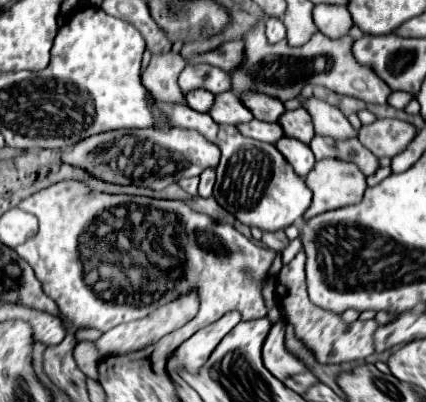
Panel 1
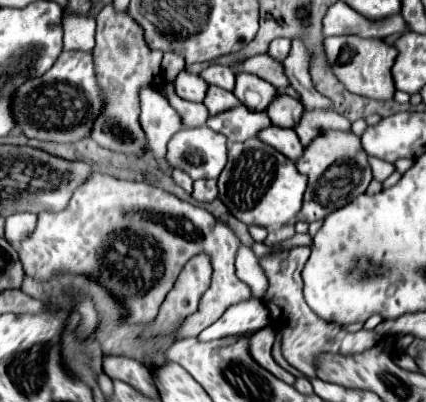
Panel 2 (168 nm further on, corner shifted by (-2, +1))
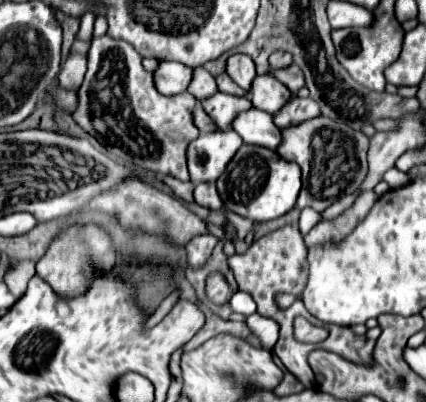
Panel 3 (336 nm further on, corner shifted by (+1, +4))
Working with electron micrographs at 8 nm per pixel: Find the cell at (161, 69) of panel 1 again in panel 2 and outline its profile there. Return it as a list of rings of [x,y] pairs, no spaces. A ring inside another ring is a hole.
[[[169,79],[163,81],[163,89],[165,89],[165,97],[167,97],[169,105],[181,115],[181,121],[183,121],[185,127],[201,127],[201,125],[205,125],[205,121],[209,119],[209,113],[207,113],[203,103],[189,103],[189,101],[177,97],[173,81],[169,81]]]

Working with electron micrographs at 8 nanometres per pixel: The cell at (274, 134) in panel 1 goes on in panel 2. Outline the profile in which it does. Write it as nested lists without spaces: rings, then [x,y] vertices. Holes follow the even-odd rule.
[[[239,105],[237,109],[229,109],[225,113],[219,113],[219,115],[207,119],[207,127],[225,135],[231,143],[257,137],[257,133],[261,129],[267,129],[269,123],[271,121],[269,121],[267,113],[249,111],[245,105]]]

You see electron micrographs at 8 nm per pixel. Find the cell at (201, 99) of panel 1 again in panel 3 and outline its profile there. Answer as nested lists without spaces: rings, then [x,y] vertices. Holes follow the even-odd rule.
[[[160,62],[154,70],[154,84],[160,90],[160,94],[172,96],[180,94],[188,88],[192,80],[192,70],[188,66],[182,66],[180,62]]]

